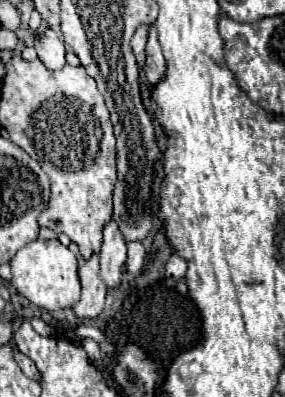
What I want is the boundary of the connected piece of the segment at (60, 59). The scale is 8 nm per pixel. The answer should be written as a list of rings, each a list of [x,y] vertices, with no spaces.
[[[47,29],[45,33],[35,37],[35,51],[39,55],[39,59],[43,61],[43,65],[51,71],[63,69],[65,65],[65,45],[63,39],[57,31]]]

